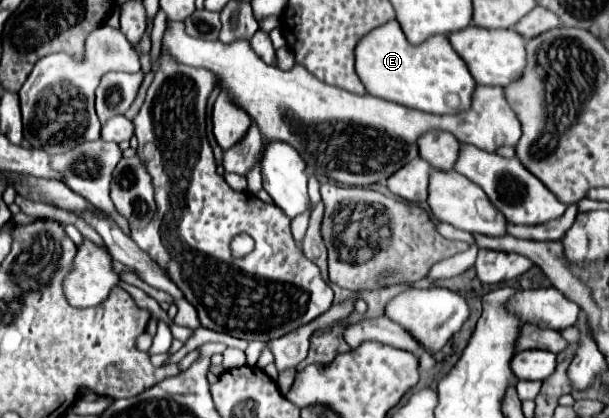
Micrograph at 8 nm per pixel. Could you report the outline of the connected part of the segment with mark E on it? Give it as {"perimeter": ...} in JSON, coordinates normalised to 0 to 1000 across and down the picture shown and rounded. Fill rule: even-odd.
{"perimeter":[[[649,45],[609,69],[589,93],[583,108],[583,170],[612,232],[714,275],[767,261],[780,213],[764,146],[747,127],[734,89],[701,89],[701,98],[675,108]]]}

